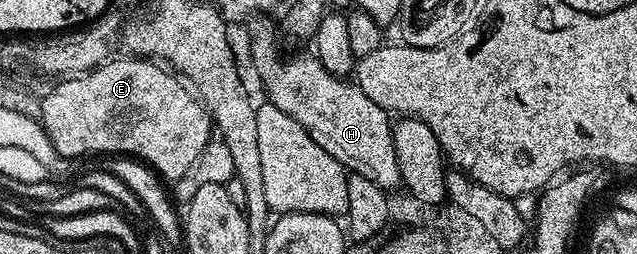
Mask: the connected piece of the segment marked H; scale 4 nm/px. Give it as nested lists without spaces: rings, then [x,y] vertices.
[[[259,25],[251,33],[251,61],[269,104],[297,119],[297,123],[309,131],[313,143],[325,147],[348,173],[365,175],[365,179],[377,183],[384,191],[391,191],[394,185],[400,184],[391,135],[392,118],[388,110],[377,107],[354,80],[340,79],[325,71],[314,55],[291,57],[287,65],[283,65],[275,33],[267,25]]]

